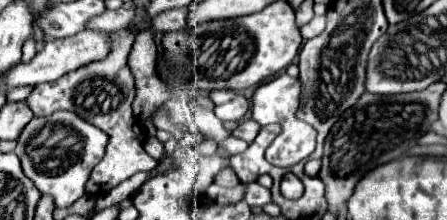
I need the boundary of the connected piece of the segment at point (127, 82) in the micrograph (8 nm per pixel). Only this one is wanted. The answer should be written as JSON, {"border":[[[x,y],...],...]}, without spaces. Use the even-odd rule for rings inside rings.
{"border":[[[132,26],[122,28],[114,34],[114,38],[110,38],[110,54],[106,58],[80,66],[78,70],[64,74],[56,82],[34,86],[34,90],[26,98],[26,104],[30,106],[34,116],[50,116],[54,110],[70,110],[110,136],[106,156],[100,160],[100,164],[94,166],[90,176],[90,184],[98,190],[100,196],[110,192],[114,186],[128,180],[136,172],[156,174],[160,166],[158,160],[154,160],[144,152],[142,148],[144,132],[138,118],[134,118],[132,112],[134,76],[130,74],[130,66],[126,58],[130,54],[130,46],[134,44],[134,38],[140,32],[140,28],[134,26],[134,34],[130,34],[130,30]]]}

